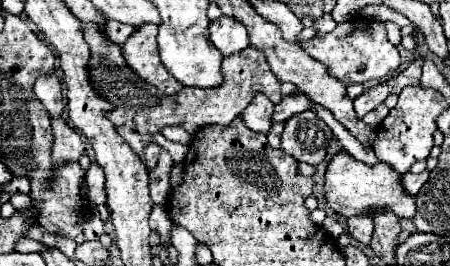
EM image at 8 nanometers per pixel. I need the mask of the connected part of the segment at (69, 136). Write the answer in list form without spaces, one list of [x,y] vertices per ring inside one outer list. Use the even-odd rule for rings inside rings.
[[[52,118],[52,130],[54,130],[52,160],[56,164],[64,164],[64,160],[80,160],[80,156],[84,154],[82,136],[76,130],[72,130],[62,118]]]

